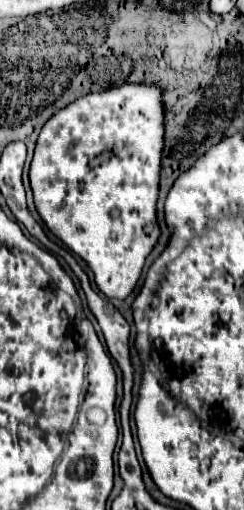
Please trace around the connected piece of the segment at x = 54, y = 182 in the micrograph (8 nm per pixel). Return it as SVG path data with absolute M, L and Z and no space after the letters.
M125 83L57 111L39 133L29 181L47 229L79 255L109 299L125 299L159 239L155 205L163 151L163 97L157 85Z

